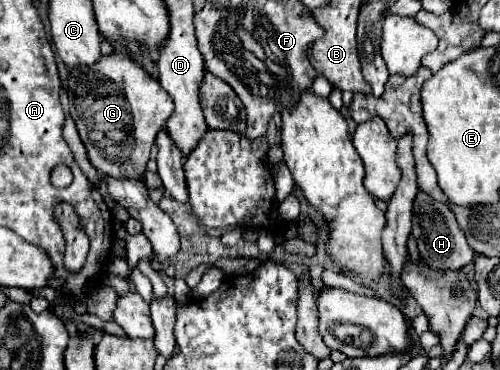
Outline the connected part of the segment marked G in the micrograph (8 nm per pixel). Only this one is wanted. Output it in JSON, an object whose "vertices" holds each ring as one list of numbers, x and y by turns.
{"vertices":[[125,51,101,57,99,63,95,63,93,67,73,69,67,87,69,87,69,117,75,121,81,141,87,149,89,161,97,169,97,173,101,177,115,177,115,179,121,177,143,179,155,137,161,129,165,129,165,123,175,109,169,93,157,81,153,81,139,63,135,63,129,55,125,55]]}

